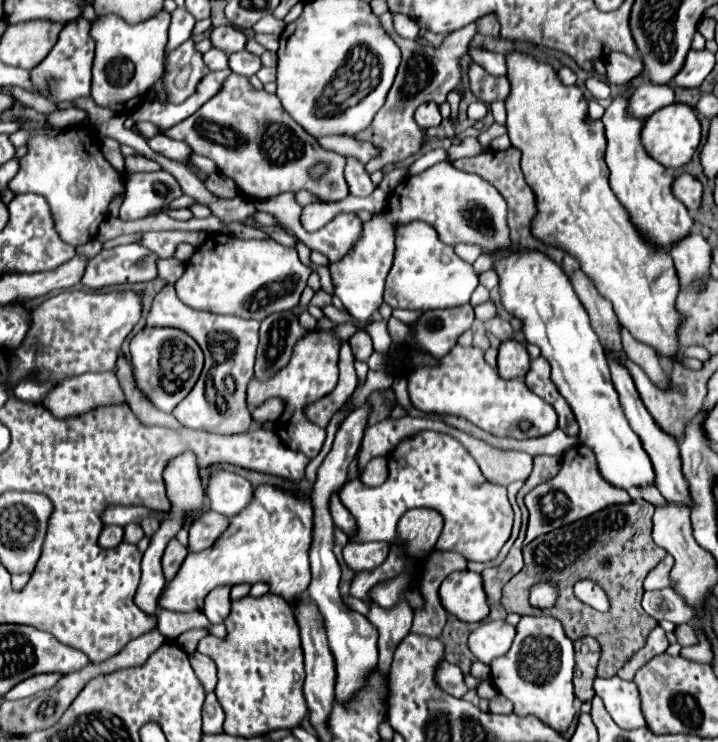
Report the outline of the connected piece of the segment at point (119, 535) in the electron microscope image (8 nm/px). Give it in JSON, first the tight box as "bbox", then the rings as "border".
{"bbox":[98,525,124,548],"border":[[[108,525],[104,526],[104,530],[100,532],[100,538],[98,538],[98,544],[102,548],[114,548],[123,541],[124,530],[120,526]]]}

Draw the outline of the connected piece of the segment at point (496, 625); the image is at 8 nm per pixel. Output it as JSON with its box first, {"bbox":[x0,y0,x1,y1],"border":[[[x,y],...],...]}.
{"bbox":[468,620,514,665],"border":[[[504,620],[484,622],[468,636],[468,648],[480,662],[490,665],[494,658],[508,652],[514,640],[514,626]]]}

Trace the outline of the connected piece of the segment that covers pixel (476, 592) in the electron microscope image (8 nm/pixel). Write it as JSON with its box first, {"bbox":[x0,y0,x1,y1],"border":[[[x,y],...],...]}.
{"bbox":[440,570,490,622],"border":[[[470,570],[450,574],[440,586],[440,600],[446,612],[462,622],[480,622],[490,612],[482,578]]]}

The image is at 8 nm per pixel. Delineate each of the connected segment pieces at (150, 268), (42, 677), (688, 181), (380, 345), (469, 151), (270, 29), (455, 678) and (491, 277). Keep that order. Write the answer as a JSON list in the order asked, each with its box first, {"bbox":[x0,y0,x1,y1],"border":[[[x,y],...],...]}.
[{"bbox":[82,244,156,290],"border":[[[140,244],[116,246],[94,256],[82,276],[82,284],[98,290],[124,282],[148,282],[156,278],[156,254]]]},{"bbox":[4,673,62,700],"border":[[[44,673],[36,676],[31,676],[17,684],[10,690],[4,698],[8,700],[17,700],[36,695],[42,688],[53,688],[58,682],[58,678],[62,678],[62,674]]]},{"bbox":[672,174,702,216],"border":[[[680,174],[672,184],[672,192],[688,208],[692,216],[698,212],[702,198],[702,184],[696,178],[692,178],[690,174]]]},{"bbox":[366,321,392,354],"border":[[[387,321],[369,322],[366,332],[371,336],[374,350],[386,354],[392,344],[392,339],[387,330]]]},{"bbox":[448,136,490,160],"border":[[[466,136],[466,140],[460,140],[460,144],[452,144],[448,148],[448,156],[450,160],[456,160],[456,158],[466,158],[466,156],[480,156],[488,150],[490,148],[482,146],[476,136]]]},{"bbox":[252,16,284,36],"border":[[[266,16],[266,18],[262,18],[252,30],[256,32],[256,34],[276,34],[276,36],[280,36],[282,34],[282,30],[284,30],[284,22],[282,20],[276,20],[274,16]]]},{"bbox":[436,660,468,698],"border":[[[442,660],[438,666],[436,666],[436,684],[448,692],[450,696],[456,696],[456,698],[462,698],[464,692],[468,690],[466,684],[464,684],[464,676],[462,676],[462,670],[456,666],[456,664],[450,664],[446,660]]]},{"bbox":[479,269,499,290],"border":[[[489,269],[479,276],[479,283],[491,290],[499,284],[499,276],[494,269]]]}]

